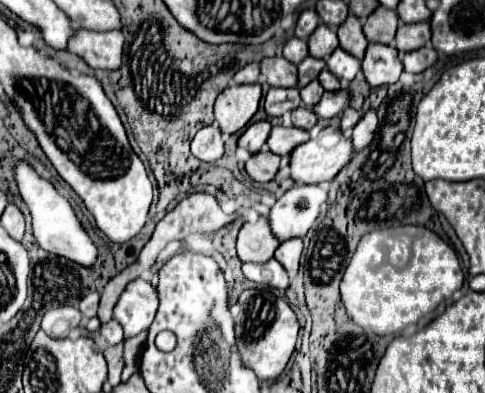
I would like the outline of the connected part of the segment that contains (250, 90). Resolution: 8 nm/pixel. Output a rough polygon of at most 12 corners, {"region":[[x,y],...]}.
{"region":[[260,84],[226,88],[214,104],[222,134],[256,114]]}

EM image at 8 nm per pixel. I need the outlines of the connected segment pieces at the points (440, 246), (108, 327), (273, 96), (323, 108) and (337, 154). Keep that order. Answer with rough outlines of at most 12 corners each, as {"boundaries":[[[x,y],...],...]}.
{"boundaries":[[[424,226],[362,236],[340,294],[386,336],[462,288]],[[114,318],[102,324],[102,334],[110,344],[124,340],[122,326]],[[270,88],[264,100],[268,116],[300,108],[298,88]],[[348,90],[324,92],[312,110],[320,118],[340,116]],[[328,126],[290,154],[298,184],[328,182],[350,162],[352,140]]]}

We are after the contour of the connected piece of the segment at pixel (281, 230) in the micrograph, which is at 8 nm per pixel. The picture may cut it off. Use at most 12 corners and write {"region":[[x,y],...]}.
{"region":[[290,188],[270,210],[278,242],[304,238],[328,192]]}

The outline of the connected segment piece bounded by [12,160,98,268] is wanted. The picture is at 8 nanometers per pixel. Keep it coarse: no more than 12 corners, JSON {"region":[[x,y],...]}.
{"region":[[26,160],[12,166],[38,246],[92,268],[98,248],[68,198]]}

